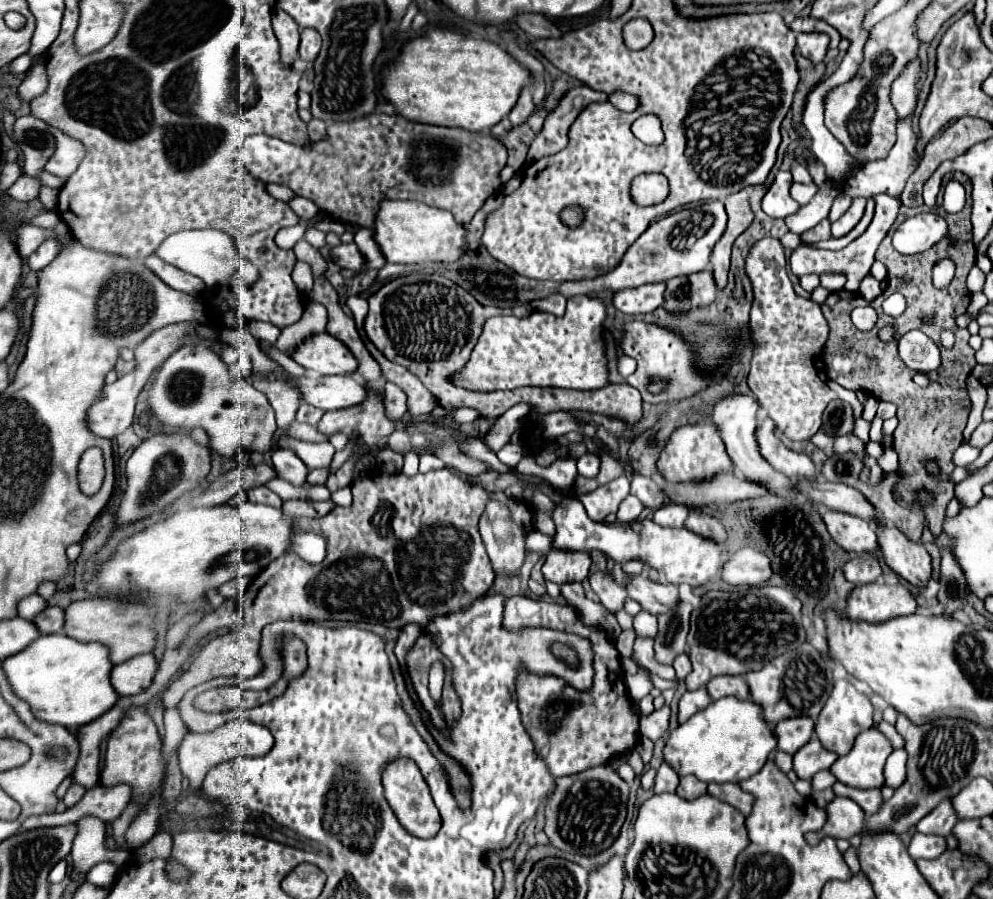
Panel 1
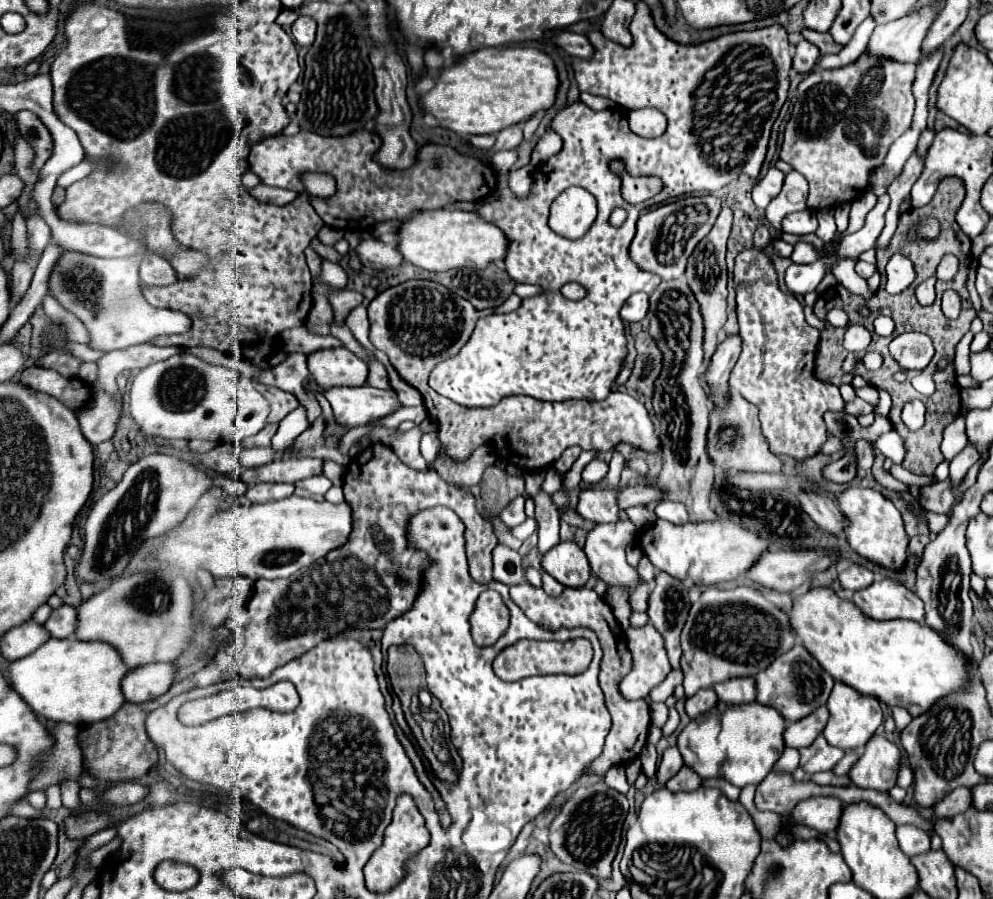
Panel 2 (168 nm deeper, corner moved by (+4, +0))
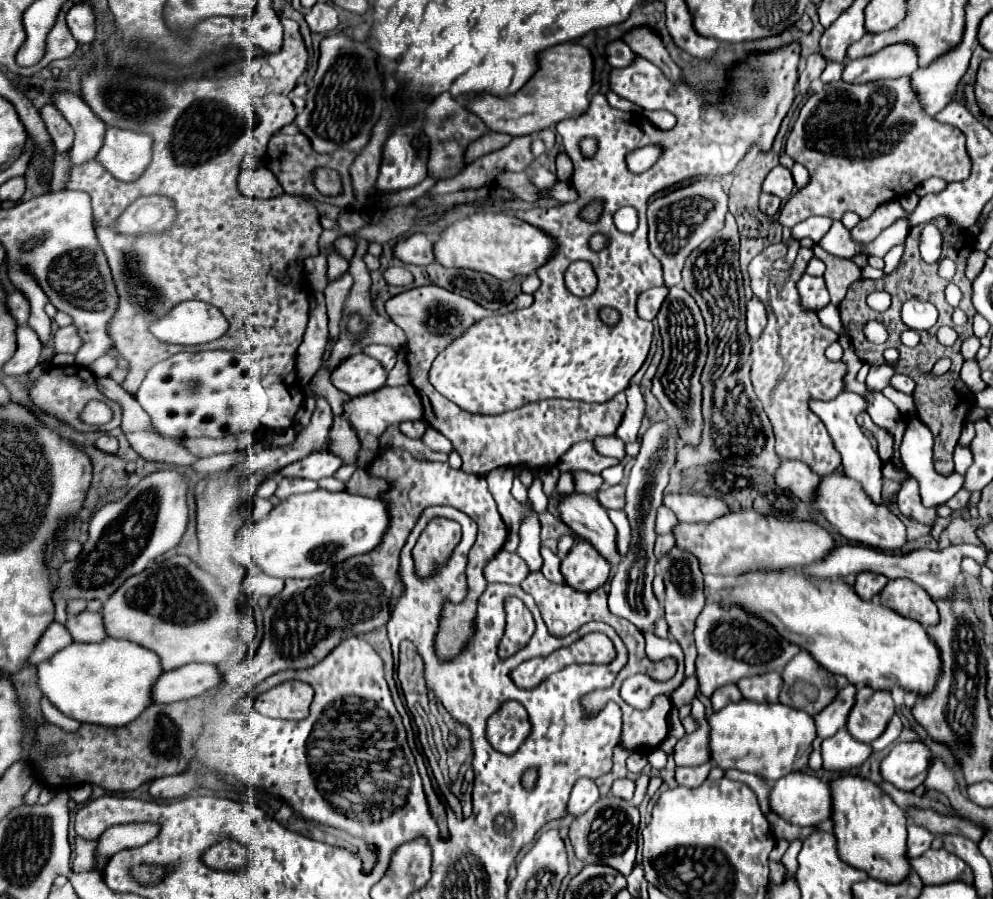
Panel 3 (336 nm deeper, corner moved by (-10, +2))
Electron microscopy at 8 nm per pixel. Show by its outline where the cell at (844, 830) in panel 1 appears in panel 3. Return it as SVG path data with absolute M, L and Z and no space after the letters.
M790 773L774 783L770 793L770 807L794 825L818 825L826 819L832 819L832 791L826 781L814 775Z

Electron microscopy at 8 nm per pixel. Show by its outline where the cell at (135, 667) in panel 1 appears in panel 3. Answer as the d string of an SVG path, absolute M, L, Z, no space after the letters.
M192 663L174 671L164 671L154 687L152 701L156 703L174 703L190 697L198 697L204 691L216 687L220 683L220 675L214 665L208 663Z

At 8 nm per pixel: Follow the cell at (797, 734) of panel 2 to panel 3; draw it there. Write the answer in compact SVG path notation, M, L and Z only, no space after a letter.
M848 685L844 687L836 699L832 701L832 705L828 705L828 709L820 711L814 721L816 721L816 733L820 739L828 739L832 737L838 729L842 729L846 725L848 713L854 705L854 695L856 695L856 687Z

